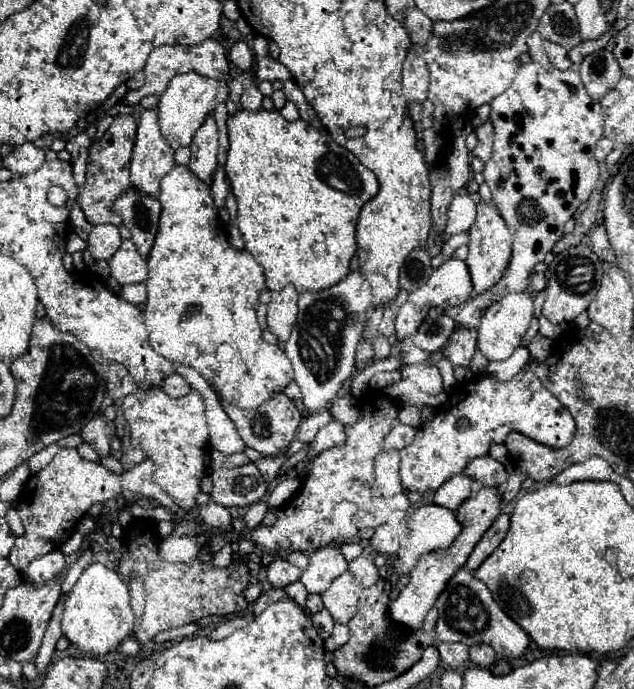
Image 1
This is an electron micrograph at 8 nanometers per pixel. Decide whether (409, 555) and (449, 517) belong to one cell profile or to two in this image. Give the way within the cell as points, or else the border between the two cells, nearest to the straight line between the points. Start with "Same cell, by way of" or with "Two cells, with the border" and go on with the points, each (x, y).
Same cell, by way of (430, 536)

